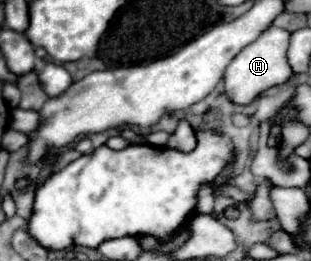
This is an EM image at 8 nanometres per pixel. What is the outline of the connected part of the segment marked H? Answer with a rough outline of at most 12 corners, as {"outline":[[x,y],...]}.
{"outline":[[269,27],[225,69],[227,97],[249,105],[285,83],[291,33]]}

